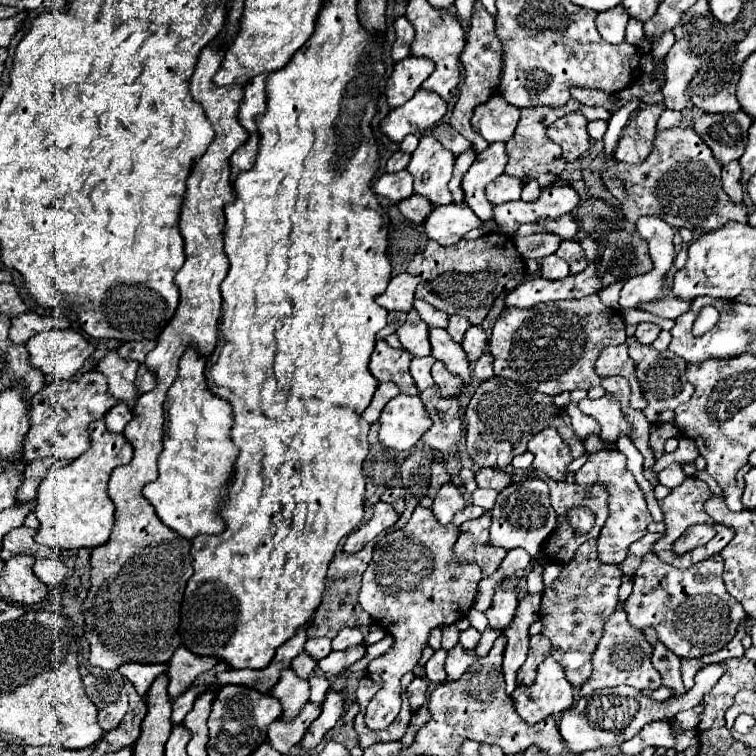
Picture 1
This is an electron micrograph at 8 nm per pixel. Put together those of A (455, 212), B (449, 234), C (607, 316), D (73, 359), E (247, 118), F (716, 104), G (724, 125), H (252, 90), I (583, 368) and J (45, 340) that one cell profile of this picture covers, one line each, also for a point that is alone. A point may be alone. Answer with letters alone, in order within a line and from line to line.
A B
C I
D J
E H
F
G

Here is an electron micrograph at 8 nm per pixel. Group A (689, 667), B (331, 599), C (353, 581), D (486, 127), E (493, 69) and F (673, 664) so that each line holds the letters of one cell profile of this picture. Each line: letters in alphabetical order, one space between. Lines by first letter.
A
B C
D
E
F

